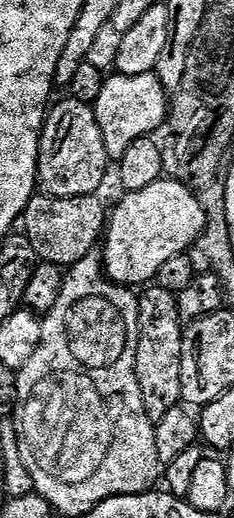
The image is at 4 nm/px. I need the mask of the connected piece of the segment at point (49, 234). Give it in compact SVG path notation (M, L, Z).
M36 196L27 205L22 225L27 225L25 237L31 241L36 259L51 262L55 266L70 268L82 262L87 253L99 242L103 229L109 226L109 210L103 207L102 197L48 198Z

